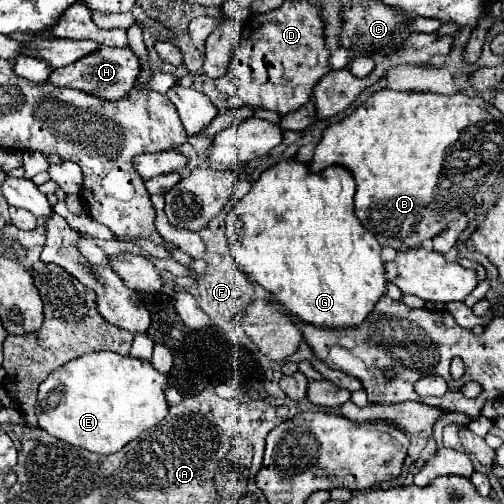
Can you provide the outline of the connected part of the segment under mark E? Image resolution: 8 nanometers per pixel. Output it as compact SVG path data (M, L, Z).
M110 351L82 355L40 383L36 403L38 427L86 451L98 455L116 453L168 415L168 403L164 399L166 383L168 377L160 375L148 361Z

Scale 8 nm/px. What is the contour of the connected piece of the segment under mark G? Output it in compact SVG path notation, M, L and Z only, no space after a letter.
M296 159L280 161L260 175L252 189L226 217L226 237L230 241L236 269L272 293L270 303L282 305L288 315L302 323L330 329L358 327L386 295L380 243L376 243L374 235L356 219L354 191L354 177L344 167L328 167L310 175L308 167Z

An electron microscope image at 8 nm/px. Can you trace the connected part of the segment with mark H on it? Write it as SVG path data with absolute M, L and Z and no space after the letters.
M102 47L100 51L86 55L72 65L66 65L62 69L54 69L54 73L50 75L50 83L58 85L58 87L80 89L80 91L86 91L86 93L96 95L100 99L116 101L116 99L124 97L134 87L138 73L140 73L140 63L138 63L138 57L130 49Z

